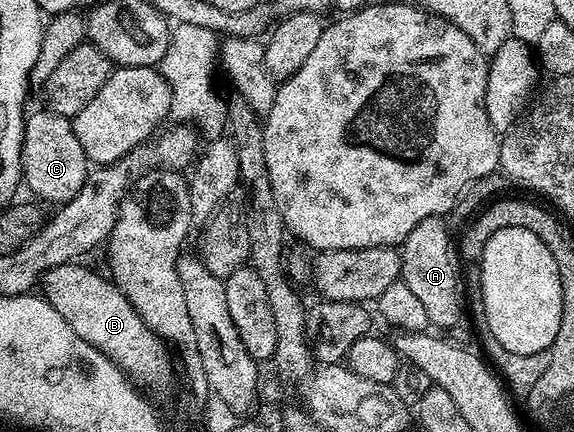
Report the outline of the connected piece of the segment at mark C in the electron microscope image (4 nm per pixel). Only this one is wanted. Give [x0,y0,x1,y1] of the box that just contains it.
[20,111,90,203]

